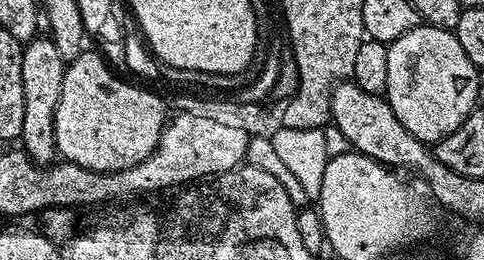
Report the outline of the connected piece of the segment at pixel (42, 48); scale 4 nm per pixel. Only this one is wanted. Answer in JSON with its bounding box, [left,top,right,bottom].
[19,35,67,165]

